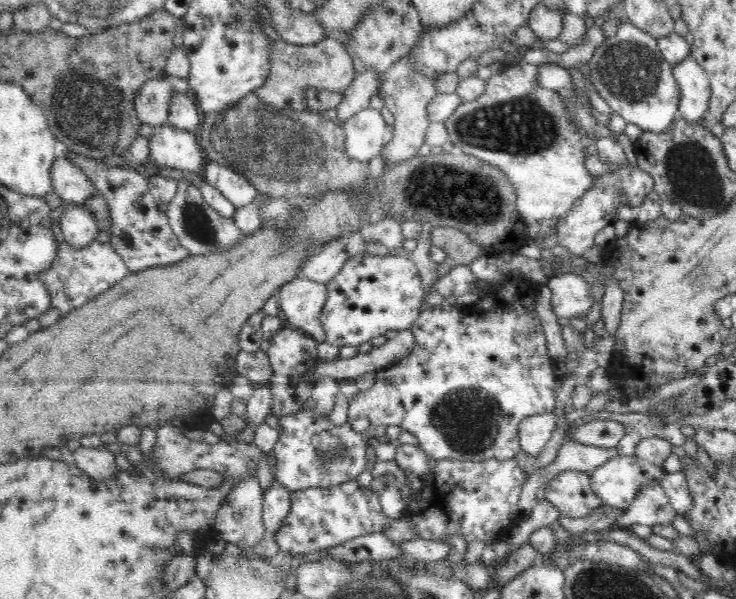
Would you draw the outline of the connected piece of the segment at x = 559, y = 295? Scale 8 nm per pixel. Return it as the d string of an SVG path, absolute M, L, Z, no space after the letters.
M566 272L552 276L546 283L550 288L553 312L562 318L586 316L594 304L591 286L585 278Z

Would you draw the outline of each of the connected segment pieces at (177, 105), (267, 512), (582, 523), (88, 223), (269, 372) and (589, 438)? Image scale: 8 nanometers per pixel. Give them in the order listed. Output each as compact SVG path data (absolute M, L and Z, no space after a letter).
M175 90L175 94L170 99L167 124L180 130L194 132L200 126L201 116L202 111L199 110L197 98Z
M275 479L272 484L272 488L263 492L263 521L266 534L270 536L274 536L274 532L282 526L282 520L291 508L291 493L284 484Z
M602 504L598 509L582 518L572 518L560 515L557 520L564 530L572 534L586 534L586 532L607 532L615 526L615 522L624 511L614 509L610 505Z
M80 205L66 207L59 224L62 227L63 242L76 248L96 241L96 234L99 232L94 215Z
M260 348L256 352L244 352L239 350L235 366L238 367L237 376L246 377L252 382L253 388L261 387L269 382L273 375L273 366L269 361L269 356Z
M614 420L594 421L593 425L582 425L572 428L565 442L586 444L587 446L600 446L603 448L616 447L620 440L627 436L627 428Z

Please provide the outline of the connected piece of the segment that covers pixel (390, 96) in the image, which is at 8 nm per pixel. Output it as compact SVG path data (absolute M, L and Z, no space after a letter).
M402 57L380 76L382 88L380 98L384 100L385 107L394 116L394 130L387 138L382 152L380 152L385 165L407 161L418 154L420 146L424 143L426 130L431 123L428 121L428 115L426 115L426 106L432 100L435 100L436 96L439 96L435 80L436 77L428 77L422 75L422 73L416 73L414 67L410 65L408 57Z

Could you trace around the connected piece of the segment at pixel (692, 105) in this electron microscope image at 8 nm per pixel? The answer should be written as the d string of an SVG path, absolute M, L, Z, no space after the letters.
M690 54L680 64L672 64L672 75L681 89L679 116L688 122L701 123L708 112L712 93L707 72Z

